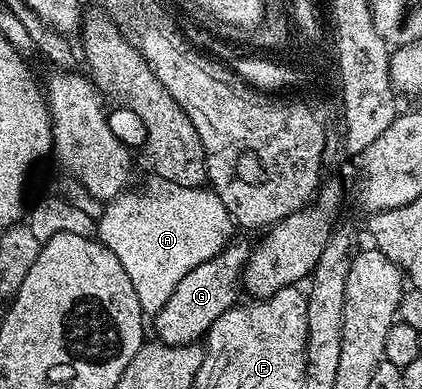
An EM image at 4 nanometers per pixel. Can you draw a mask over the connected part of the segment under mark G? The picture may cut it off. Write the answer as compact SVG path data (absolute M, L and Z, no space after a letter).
M229 242L223 250L210 262L202 262L202 266L194 266L182 282L170 294L166 300L166 306L160 312L155 313L156 332L161 344L170 346L182 346L183 344L195 344L201 338L208 335L210 326L226 314L237 303L236 288L238 292L238 281L241 279L243 270L248 264L249 245Z

